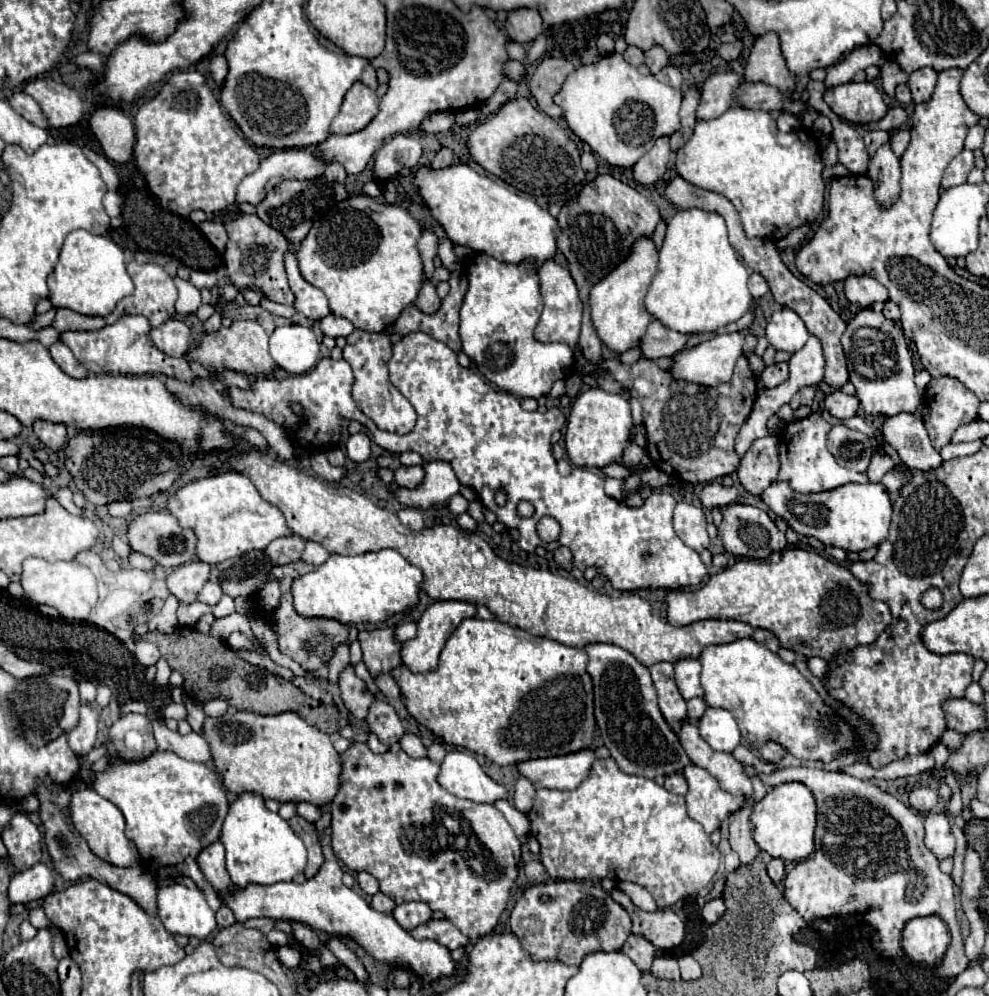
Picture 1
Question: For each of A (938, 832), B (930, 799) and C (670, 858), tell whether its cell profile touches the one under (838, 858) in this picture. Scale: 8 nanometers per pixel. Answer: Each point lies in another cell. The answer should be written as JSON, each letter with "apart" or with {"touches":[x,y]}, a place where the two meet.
{"A":{"touches":[925,842]},"B":{"touches":[913,808]},"C":"apart"}

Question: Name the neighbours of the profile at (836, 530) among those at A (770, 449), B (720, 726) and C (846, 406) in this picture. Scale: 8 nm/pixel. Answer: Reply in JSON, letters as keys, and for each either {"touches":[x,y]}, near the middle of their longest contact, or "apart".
{"A":{"touches":[767,486]},"B":"apart","C":"apart"}

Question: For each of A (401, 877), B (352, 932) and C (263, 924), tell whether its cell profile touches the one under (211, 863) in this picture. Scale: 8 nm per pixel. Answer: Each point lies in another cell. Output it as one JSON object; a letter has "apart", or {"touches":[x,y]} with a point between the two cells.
{"A":"apart","B":{"touches":[228,891]},"C":"apart"}

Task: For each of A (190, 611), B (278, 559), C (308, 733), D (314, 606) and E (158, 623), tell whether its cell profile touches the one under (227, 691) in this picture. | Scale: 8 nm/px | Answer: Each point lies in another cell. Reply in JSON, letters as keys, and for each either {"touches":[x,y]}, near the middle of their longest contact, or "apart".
{"A":{"touches":[187,625]},"B":"apart","C":{"touches":[280,713]},"D":"apart","E":{"touches":[167,632]}}

